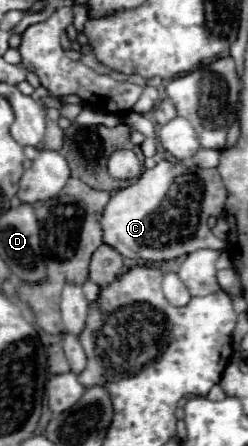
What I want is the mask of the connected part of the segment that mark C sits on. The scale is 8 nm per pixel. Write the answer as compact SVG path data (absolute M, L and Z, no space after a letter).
M160 159L152 169L146 169L134 185L128 185L110 197L100 219L104 243L116 249L122 257L144 259L144 261L168 261L198 249L224 251L226 241L214 237L208 227L210 215L216 217L222 215L224 201L226 201L226 189L216 169L200 169L194 167L192 163L176 163L176 161Z

